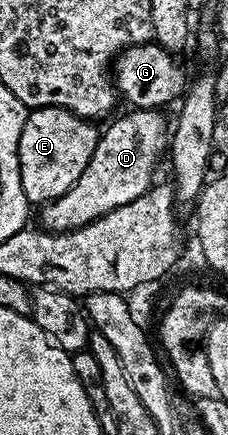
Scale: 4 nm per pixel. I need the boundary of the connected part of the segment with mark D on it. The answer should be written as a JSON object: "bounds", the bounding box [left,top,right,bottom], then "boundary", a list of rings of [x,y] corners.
{"bounds":[39,110,170,232],"boundary":[[[128,110],[108,129],[103,129],[97,139],[96,149],[78,182],[66,190],[58,199],[39,209],[39,227],[45,232],[73,232],[100,216],[134,202],[143,192],[153,187],[152,175],[156,172],[156,163],[160,160],[160,151],[170,144],[170,128],[164,125],[161,113],[156,110]]]}

